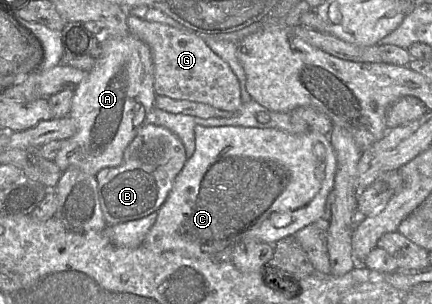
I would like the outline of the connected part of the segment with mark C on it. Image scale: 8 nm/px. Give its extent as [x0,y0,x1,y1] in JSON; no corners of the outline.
[141,125,337,261]

